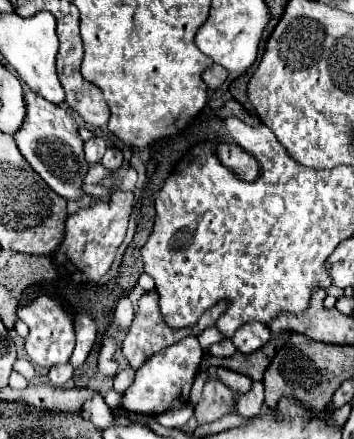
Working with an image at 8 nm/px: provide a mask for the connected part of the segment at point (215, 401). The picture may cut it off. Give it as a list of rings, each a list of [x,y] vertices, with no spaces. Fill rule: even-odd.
[[[218,377],[208,379],[202,391],[202,399],[198,401],[194,409],[196,421],[202,423],[212,423],[220,419],[222,415],[234,413],[236,411],[236,393],[230,391]]]

